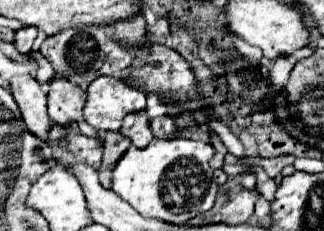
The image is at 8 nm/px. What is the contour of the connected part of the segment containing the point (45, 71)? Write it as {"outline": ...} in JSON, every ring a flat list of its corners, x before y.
{"outline":[[31,52,30,57,39,64,39,69,35,77,37,81,40,83,47,83,57,76,52,65,39,52]]}

